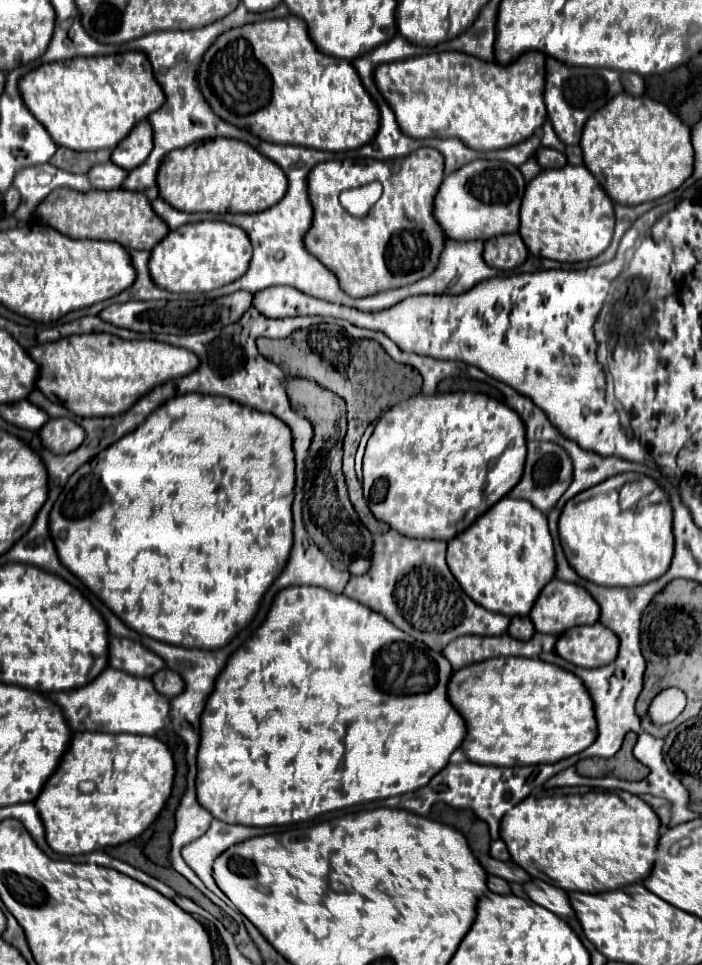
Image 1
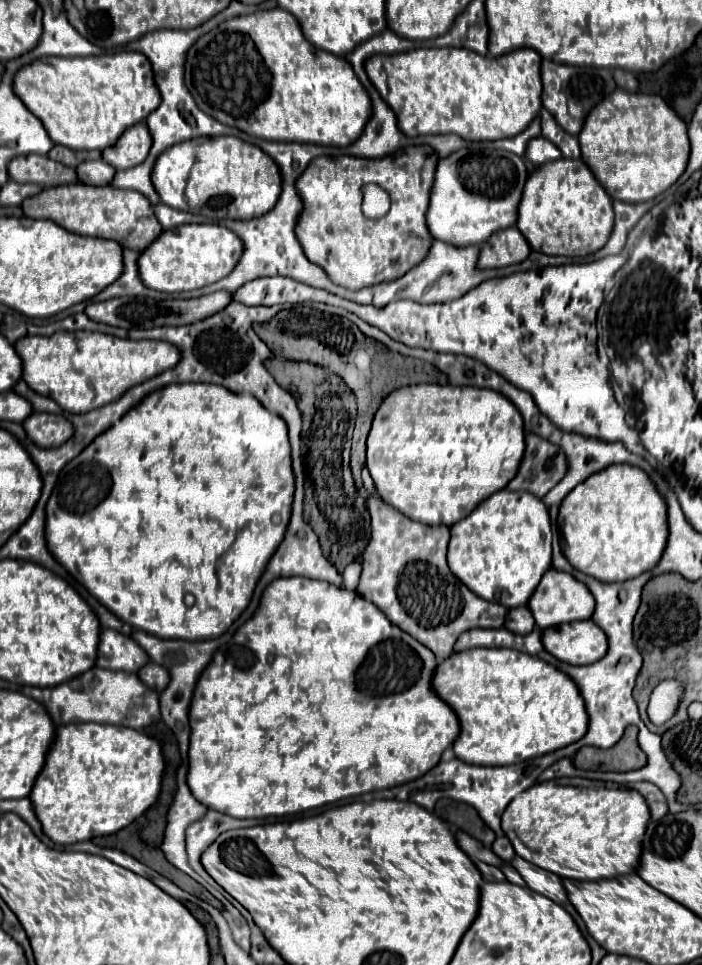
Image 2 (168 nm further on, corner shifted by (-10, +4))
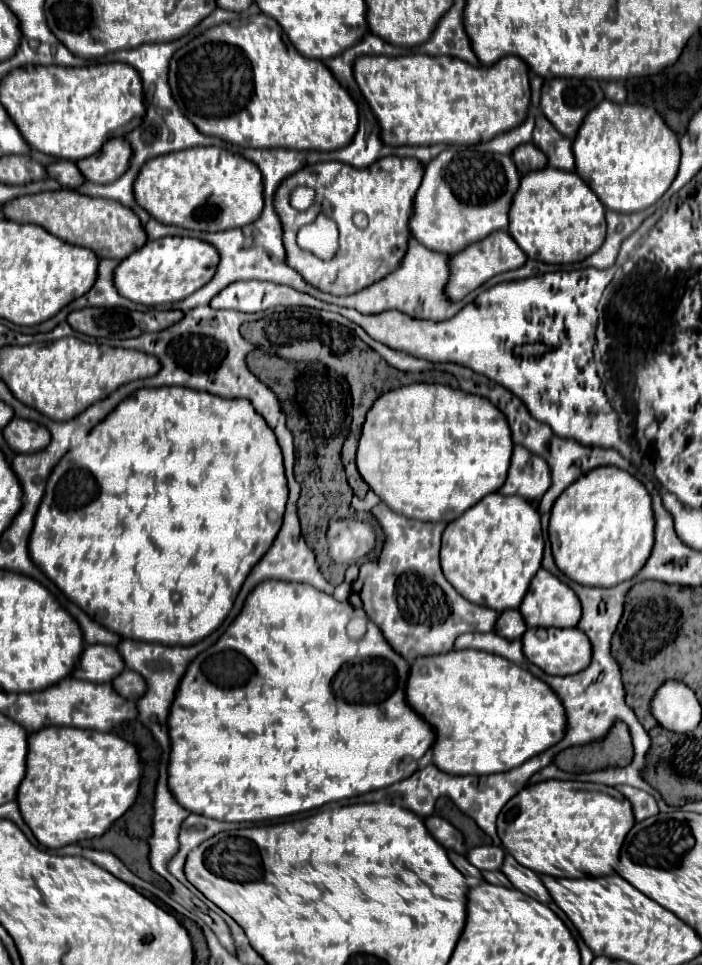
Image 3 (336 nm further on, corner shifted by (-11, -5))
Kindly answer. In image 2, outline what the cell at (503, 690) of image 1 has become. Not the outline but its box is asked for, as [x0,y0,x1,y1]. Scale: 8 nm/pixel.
[433,649,589,765]

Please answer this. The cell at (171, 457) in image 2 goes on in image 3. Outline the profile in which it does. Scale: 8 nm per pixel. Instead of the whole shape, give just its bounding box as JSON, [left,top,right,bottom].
[28,388,288,642]

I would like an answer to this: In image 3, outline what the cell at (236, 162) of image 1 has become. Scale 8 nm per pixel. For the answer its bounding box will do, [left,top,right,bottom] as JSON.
[134,146,264,232]

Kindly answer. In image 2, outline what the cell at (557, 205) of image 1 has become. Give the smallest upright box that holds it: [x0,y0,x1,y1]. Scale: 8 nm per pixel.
[517,159,613,257]

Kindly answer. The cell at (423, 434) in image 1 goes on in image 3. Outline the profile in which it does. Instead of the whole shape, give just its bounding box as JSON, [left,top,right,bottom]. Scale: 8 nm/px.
[356,384,512,524]

